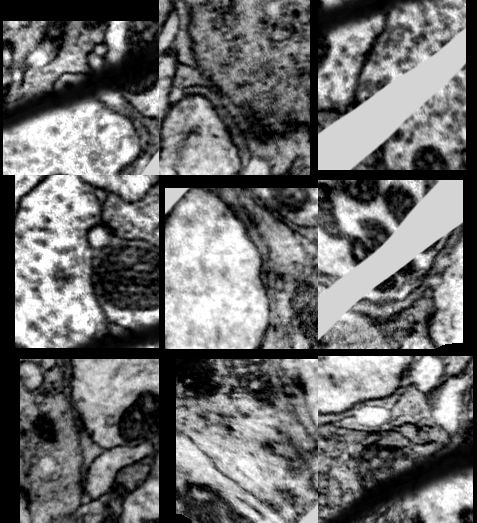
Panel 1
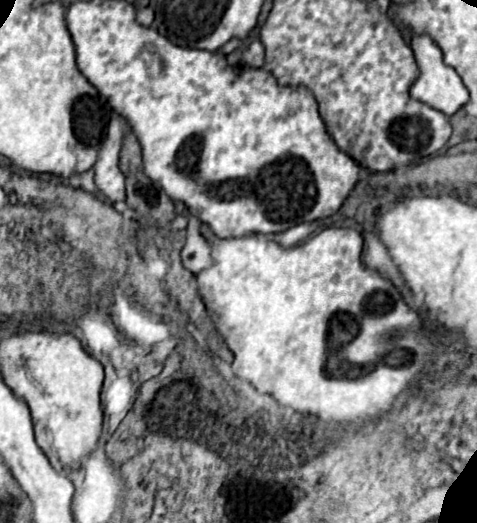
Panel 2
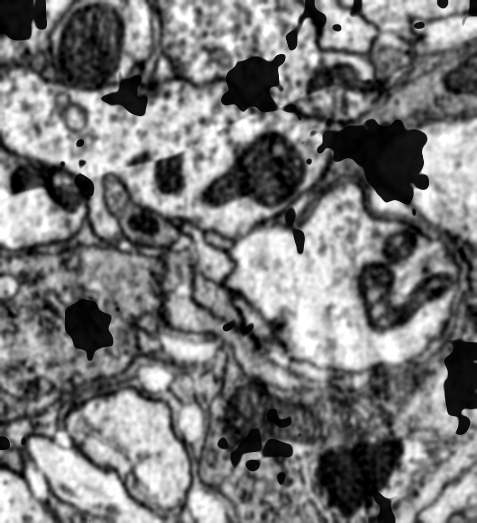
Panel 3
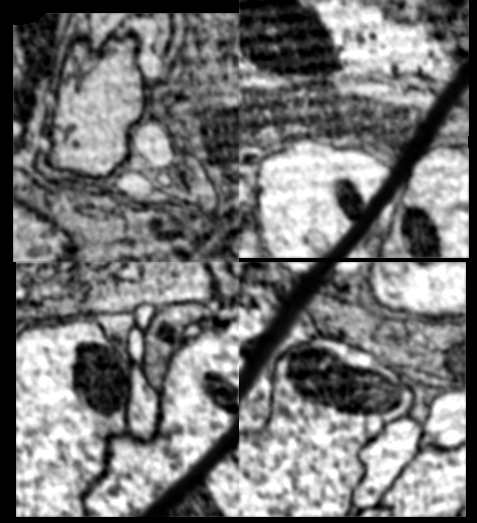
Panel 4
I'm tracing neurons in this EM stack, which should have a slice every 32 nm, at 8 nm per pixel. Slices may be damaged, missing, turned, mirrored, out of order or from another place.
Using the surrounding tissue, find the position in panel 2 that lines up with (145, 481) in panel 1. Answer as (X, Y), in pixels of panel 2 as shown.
(140, 144)

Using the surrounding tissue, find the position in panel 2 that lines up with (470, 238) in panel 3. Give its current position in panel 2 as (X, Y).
(446, 324)

